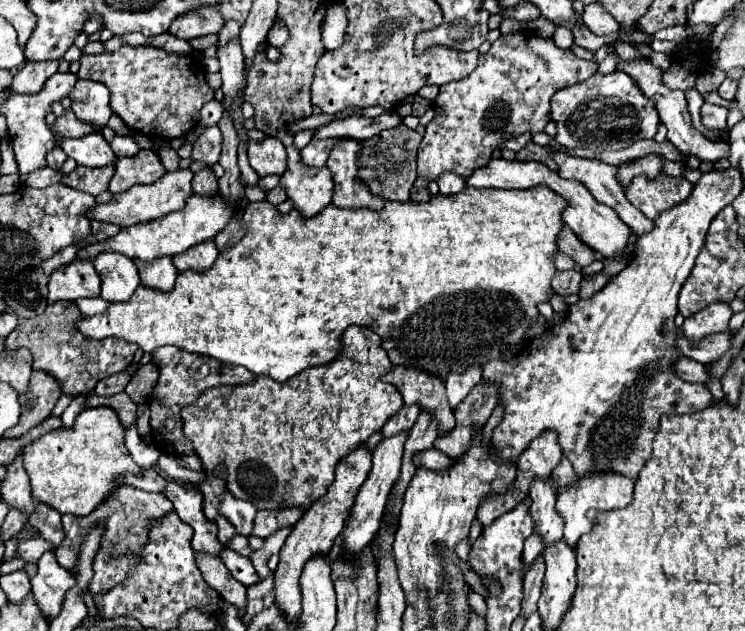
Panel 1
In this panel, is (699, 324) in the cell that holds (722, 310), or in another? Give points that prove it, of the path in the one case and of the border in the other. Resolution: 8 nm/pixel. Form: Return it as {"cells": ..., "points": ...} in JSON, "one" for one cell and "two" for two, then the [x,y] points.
{"cells":"one","points":[[711,320]]}

